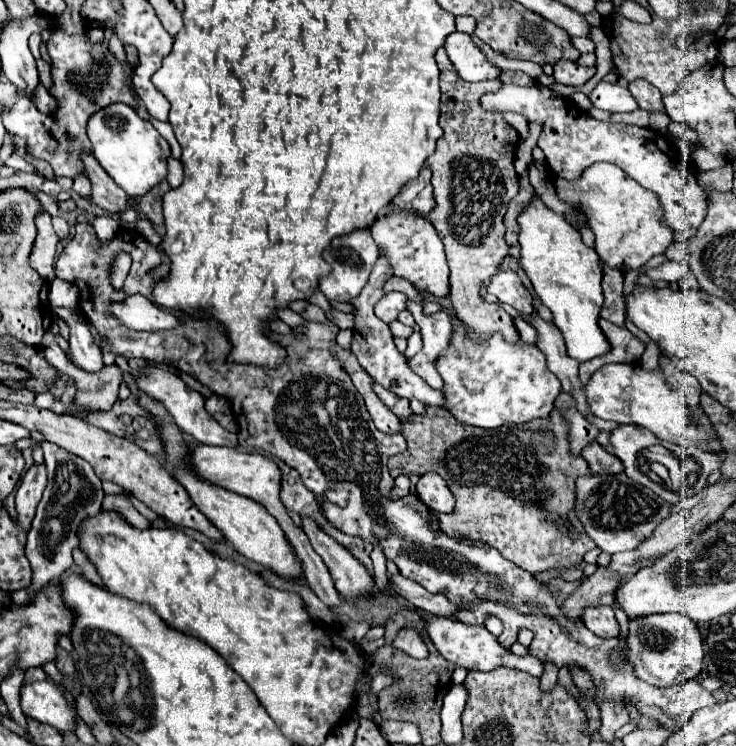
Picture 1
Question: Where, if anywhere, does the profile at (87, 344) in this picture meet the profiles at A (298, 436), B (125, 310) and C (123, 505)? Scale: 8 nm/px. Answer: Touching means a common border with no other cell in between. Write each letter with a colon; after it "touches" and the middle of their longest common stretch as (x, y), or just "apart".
A: touches (84, 315)
B: apart
C: apart

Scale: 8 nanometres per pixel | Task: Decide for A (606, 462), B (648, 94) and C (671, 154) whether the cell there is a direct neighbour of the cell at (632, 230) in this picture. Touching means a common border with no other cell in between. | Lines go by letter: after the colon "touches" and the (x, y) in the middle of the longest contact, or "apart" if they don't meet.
A: apart
B: apart
C: touches (631, 179)

